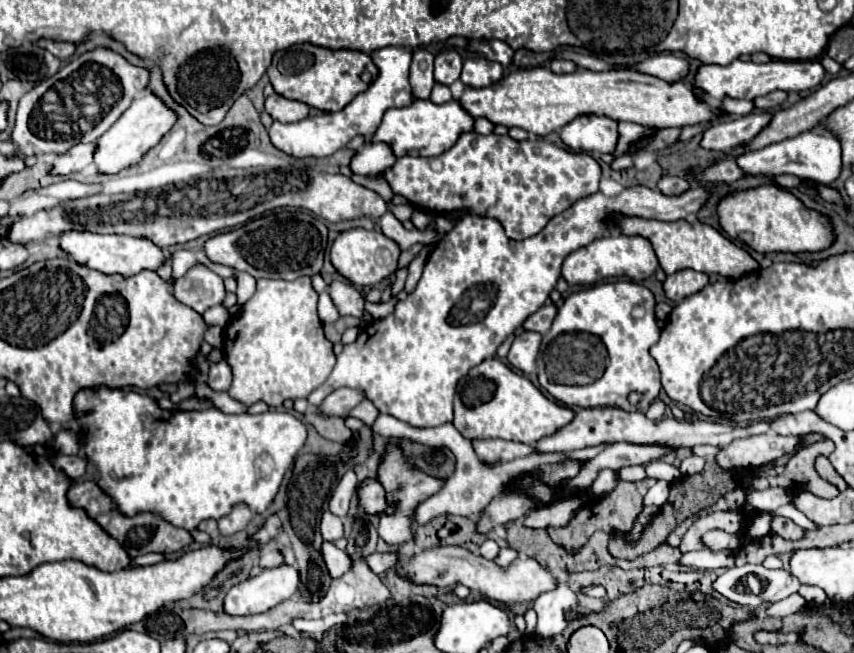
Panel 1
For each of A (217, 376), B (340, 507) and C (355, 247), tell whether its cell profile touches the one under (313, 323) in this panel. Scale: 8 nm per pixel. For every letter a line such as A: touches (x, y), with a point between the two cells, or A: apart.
A: touches (231, 372)
B: apart
C: apart

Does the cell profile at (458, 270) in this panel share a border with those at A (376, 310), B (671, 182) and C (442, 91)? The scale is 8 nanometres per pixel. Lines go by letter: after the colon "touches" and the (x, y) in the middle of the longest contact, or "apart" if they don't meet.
A: touches (387, 314)
B: touches (671, 195)
C: apart

